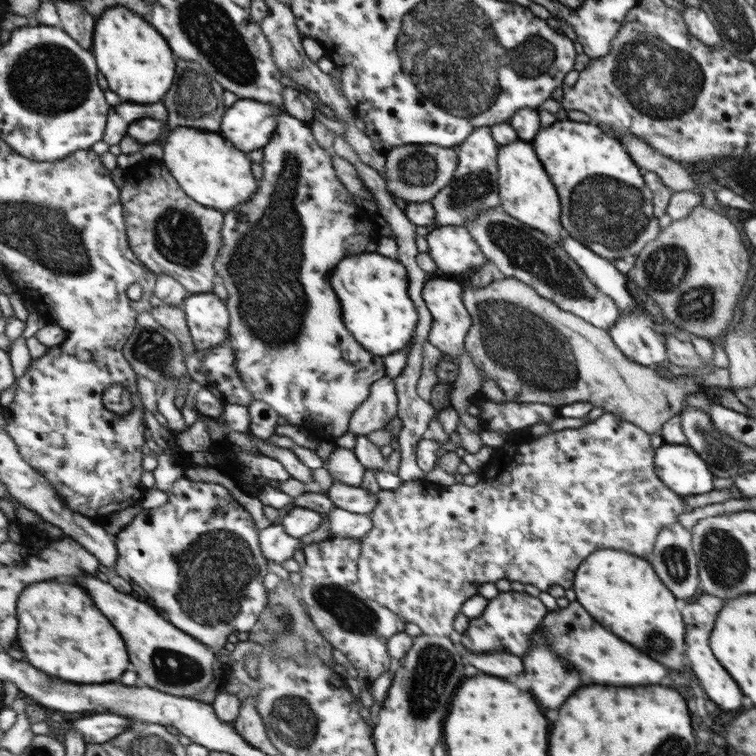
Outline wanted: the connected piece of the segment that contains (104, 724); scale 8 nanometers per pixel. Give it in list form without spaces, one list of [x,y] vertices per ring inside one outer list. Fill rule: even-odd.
[[[96,714],[72,724],[69,728],[83,732],[89,745],[104,745],[105,742],[118,738],[131,727],[131,722],[119,714]]]

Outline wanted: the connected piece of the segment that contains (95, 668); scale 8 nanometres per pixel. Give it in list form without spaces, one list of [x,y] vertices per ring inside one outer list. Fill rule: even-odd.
[[[58,580],[32,584],[22,594],[20,620],[22,620],[22,648],[26,652],[26,658],[36,668],[42,668],[44,672],[52,676],[58,676],[70,682],[80,682],[80,684],[104,684],[104,682],[122,678],[130,666],[124,636],[110,622],[110,618],[98,608],[92,594],[78,584],[58,582]]]

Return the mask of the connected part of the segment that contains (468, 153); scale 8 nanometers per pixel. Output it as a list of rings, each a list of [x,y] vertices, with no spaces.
[[[478,127],[457,149],[460,165],[457,167],[454,179],[430,200],[435,208],[436,226],[465,226],[465,222],[475,219],[478,213],[500,205],[497,161],[500,145],[491,133],[491,128]]]

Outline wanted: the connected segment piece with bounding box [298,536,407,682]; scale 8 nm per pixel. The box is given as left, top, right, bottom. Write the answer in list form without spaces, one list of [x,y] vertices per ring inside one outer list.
[[[334,537],[327,538],[325,541],[313,542],[303,547],[302,552],[305,554],[306,563],[301,568],[301,577],[302,580],[298,588],[301,589],[301,598],[304,600],[304,604],[308,608],[308,612],[310,612],[310,616],[312,616],[313,623],[318,626],[318,630],[322,636],[328,640],[336,650],[340,650],[346,658],[353,664],[354,668],[358,671],[358,678],[364,679],[367,682],[371,682],[376,680],[379,676],[385,674],[387,670],[390,669],[390,662],[392,662],[392,657],[390,656],[389,648],[387,645],[389,644],[389,638],[394,636],[394,634],[398,634],[404,632],[404,628],[406,626],[407,620],[402,618],[398,613],[394,612],[392,609],[386,608],[381,604],[378,604],[378,601],[372,600],[366,596],[364,590],[362,590],[360,585],[360,577],[359,577],[359,563],[360,563],[360,554],[361,554],[361,540],[359,538],[342,538],[342,537]]]

